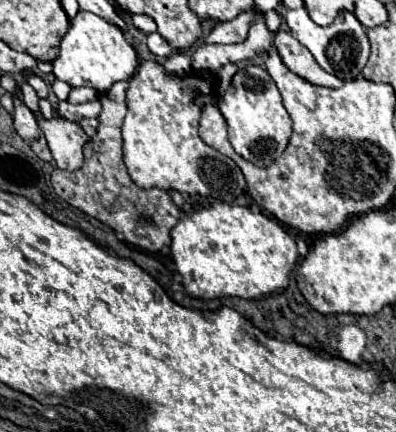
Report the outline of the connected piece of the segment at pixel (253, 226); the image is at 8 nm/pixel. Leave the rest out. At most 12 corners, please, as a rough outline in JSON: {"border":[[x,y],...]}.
{"border":[[225,202],[171,230],[193,298],[285,290],[299,258],[277,220]]}

